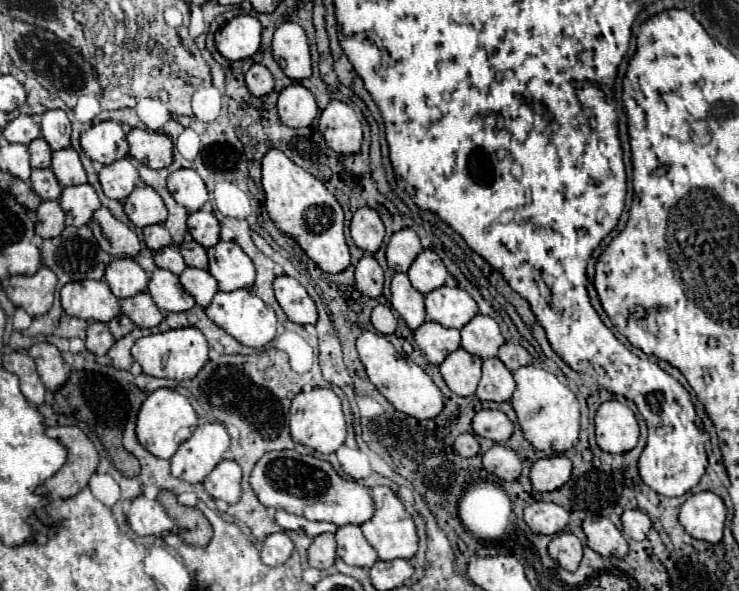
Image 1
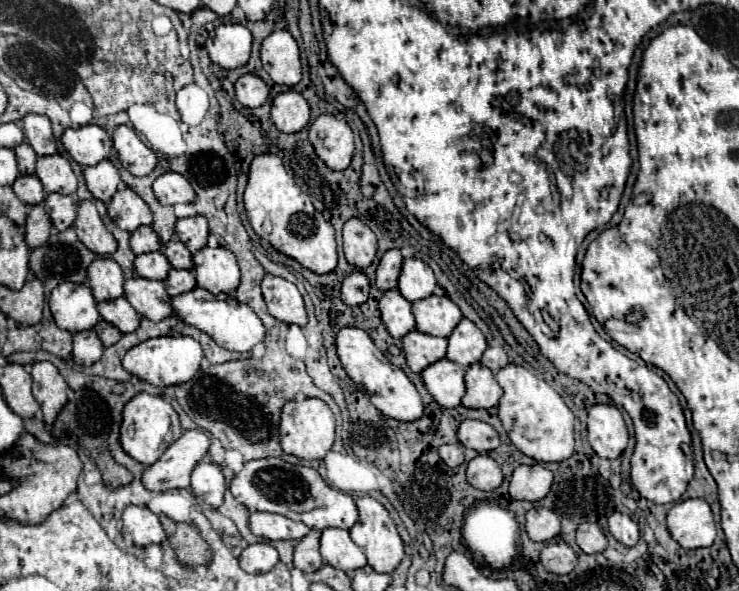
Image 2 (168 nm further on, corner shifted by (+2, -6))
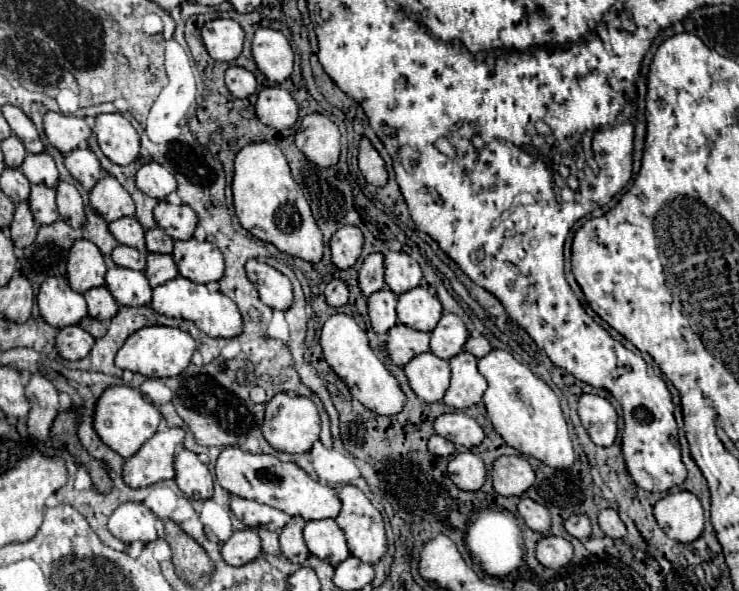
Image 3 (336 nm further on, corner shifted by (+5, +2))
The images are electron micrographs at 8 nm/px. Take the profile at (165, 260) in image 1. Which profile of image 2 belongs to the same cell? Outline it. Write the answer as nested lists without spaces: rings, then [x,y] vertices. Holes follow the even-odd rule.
[[[162,250],[136,256],[134,268],[136,268],[138,276],[148,278],[148,280],[166,280],[168,272],[172,270],[166,256],[162,256]]]

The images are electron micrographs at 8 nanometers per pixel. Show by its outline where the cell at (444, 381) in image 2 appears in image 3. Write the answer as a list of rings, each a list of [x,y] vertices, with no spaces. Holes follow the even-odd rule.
[[[431,352],[415,356],[403,366],[411,390],[427,404],[439,402],[449,388],[449,362]]]

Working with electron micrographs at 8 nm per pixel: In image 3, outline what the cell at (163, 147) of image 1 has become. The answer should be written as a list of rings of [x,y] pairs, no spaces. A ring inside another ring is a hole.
[[[97,114],[93,134],[113,164],[129,164],[139,156],[139,134],[121,114]]]

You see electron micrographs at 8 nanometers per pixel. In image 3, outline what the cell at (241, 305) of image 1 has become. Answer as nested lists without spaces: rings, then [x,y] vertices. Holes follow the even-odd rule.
[[[177,276],[175,280],[169,280],[167,284],[153,288],[149,306],[155,312],[165,314],[169,318],[191,320],[201,332],[205,332],[207,336],[213,336],[213,338],[233,338],[241,332],[241,326],[243,326],[237,304],[231,298],[227,298],[221,292],[211,292],[211,290],[207,290],[205,284],[195,284],[181,276]]]

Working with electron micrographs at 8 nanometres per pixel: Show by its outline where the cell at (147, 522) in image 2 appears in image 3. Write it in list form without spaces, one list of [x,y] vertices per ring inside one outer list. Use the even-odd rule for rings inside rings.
[[[125,502],[109,516],[107,528],[115,538],[123,540],[125,544],[133,540],[141,540],[147,544],[159,538],[155,524],[157,516],[141,502]]]

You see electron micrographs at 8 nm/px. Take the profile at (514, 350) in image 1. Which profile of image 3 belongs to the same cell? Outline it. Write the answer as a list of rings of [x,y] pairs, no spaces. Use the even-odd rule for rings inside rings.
[[[469,336],[463,350],[471,352],[475,358],[483,358],[483,356],[487,356],[491,352],[491,346],[483,336]]]

